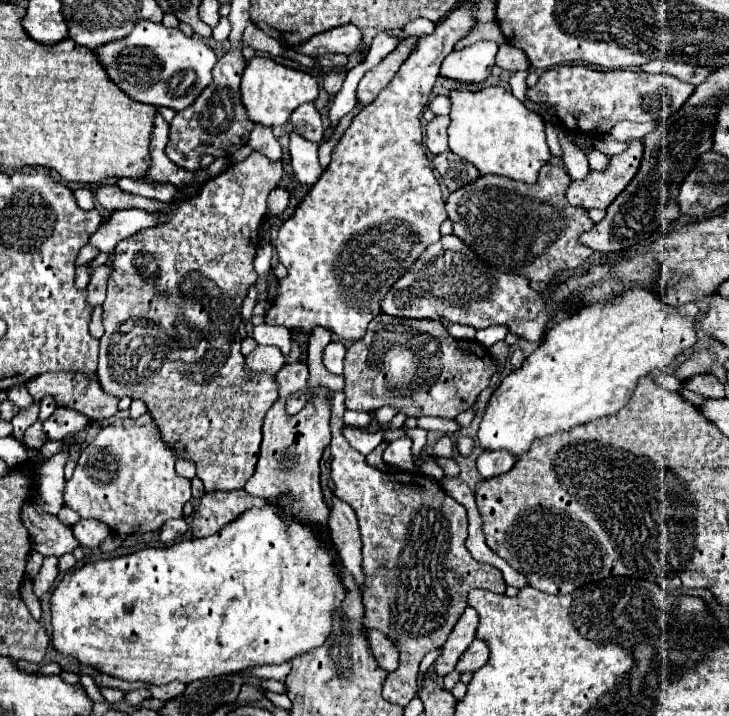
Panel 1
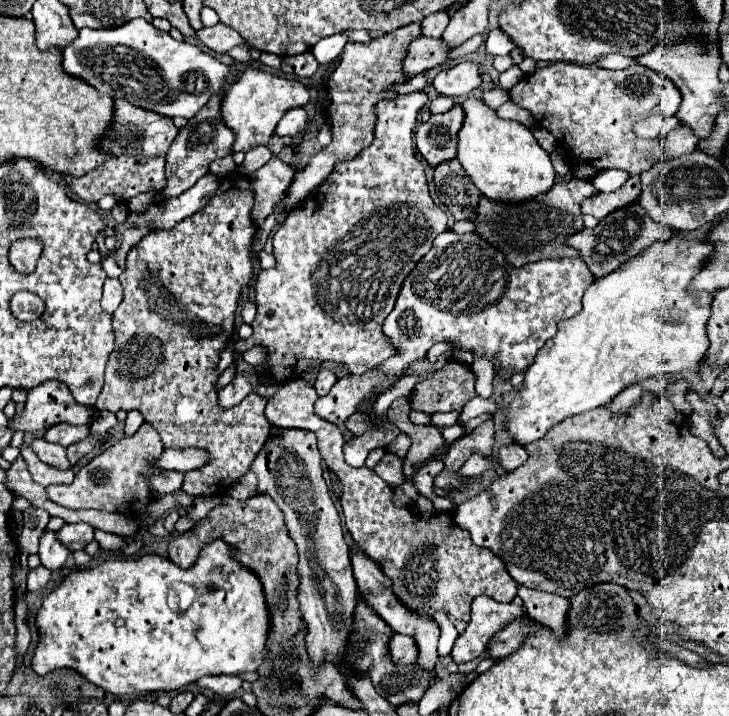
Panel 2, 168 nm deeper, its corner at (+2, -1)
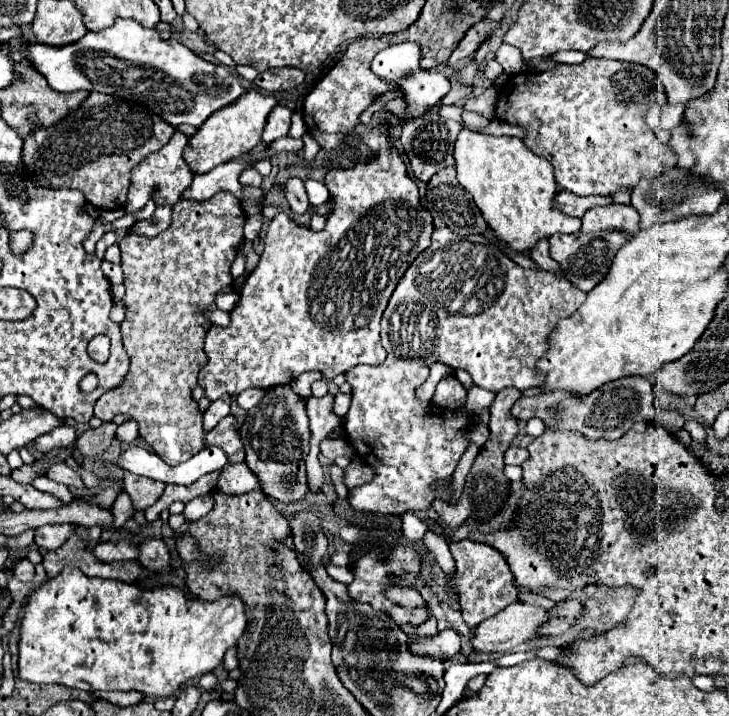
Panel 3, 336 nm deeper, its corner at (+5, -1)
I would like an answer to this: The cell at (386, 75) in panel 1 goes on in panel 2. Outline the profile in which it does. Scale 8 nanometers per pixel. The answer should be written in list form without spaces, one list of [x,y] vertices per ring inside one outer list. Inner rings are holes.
[[[418,36],[414,44],[406,50],[406,60],[402,60],[402,74],[406,78],[424,72],[426,68],[436,68],[436,66],[446,66],[448,64],[448,52],[438,38],[424,38]]]

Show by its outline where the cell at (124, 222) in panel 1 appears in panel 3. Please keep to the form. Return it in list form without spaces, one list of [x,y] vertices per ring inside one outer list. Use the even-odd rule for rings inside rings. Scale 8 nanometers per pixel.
[[[257,144],[255,150],[251,150],[247,156],[241,156],[227,164],[221,164],[219,168],[213,168],[207,174],[197,174],[193,178],[191,188],[185,190],[183,200],[205,202],[217,192],[231,192],[233,196],[237,196],[239,202],[243,202],[243,186],[239,182],[243,168],[249,168],[255,162],[267,160],[267,158],[269,158],[269,144]]]

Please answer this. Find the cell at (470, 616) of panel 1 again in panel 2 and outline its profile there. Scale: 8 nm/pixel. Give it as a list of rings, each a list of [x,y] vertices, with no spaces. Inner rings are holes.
[[[476,596],[472,600],[472,612],[470,612],[470,622],[466,630],[458,636],[454,648],[452,648],[452,660],[456,664],[468,662],[484,654],[486,642],[502,630],[514,616],[522,616],[526,612],[524,606],[514,606],[514,604],[504,604],[496,602],[488,596]]]

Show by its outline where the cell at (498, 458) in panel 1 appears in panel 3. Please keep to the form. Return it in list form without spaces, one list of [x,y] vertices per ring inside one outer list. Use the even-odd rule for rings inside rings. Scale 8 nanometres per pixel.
[[[511,446],[505,452],[505,464],[523,464],[527,458],[529,458],[529,452],[527,448],[521,448],[521,446]]]

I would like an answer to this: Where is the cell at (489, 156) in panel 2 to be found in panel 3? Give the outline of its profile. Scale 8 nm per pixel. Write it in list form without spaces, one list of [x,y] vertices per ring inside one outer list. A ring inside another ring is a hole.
[[[461,130],[453,148],[457,180],[473,196],[473,202],[481,210],[493,236],[507,244],[513,252],[527,254],[541,238],[553,234],[575,234],[581,228],[581,220],[553,210],[557,182],[553,178],[553,166],[533,154],[519,138],[513,136],[487,136],[479,132]]]

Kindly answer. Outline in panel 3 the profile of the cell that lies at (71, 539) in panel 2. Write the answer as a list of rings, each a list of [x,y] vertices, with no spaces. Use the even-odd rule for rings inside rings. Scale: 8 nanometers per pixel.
[[[53,524],[53,526],[35,528],[35,544],[45,550],[55,550],[67,540],[67,536],[73,530],[75,528],[71,524]]]

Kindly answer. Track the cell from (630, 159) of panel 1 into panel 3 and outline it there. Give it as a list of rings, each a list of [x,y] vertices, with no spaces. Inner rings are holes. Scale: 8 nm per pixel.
[[[621,204],[593,208],[581,218],[581,232],[591,234],[601,230],[617,230],[633,238],[639,232],[639,214],[633,206]]]

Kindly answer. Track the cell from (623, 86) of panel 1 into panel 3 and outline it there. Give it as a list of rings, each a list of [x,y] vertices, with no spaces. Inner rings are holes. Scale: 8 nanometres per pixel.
[[[587,58],[577,66],[557,66],[551,72],[525,72],[511,76],[499,88],[497,118],[501,122],[517,124],[525,128],[523,142],[527,148],[543,158],[547,158],[555,168],[557,184],[577,196],[613,196],[617,190],[633,190],[641,178],[655,178],[661,170],[675,164],[675,156],[669,146],[661,144],[654,132],[645,124],[645,114],[653,104],[667,102],[665,90],[659,76],[651,68],[617,62]]]

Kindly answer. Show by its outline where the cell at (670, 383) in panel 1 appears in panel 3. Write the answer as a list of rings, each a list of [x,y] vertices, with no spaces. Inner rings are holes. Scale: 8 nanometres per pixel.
[[[627,376],[627,378],[613,380],[611,384],[603,384],[603,388],[597,388],[587,398],[583,396],[583,400],[575,400],[575,396],[567,396],[567,392],[545,392],[535,398],[521,396],[515,402],[511,414],[523,422],[531,418],[539,418],[549,430],[575,430],[591,440],[601,440],[601,438],[617,440],[635,422],[653,422],[657,416],[657,406],[655,406],[655,394],[651,382],[647,378]]]

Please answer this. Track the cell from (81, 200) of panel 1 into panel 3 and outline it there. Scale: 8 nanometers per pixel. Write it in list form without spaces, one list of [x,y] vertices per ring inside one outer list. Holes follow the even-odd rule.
[[[102,260],[101,269],[111,284],[123,283],[123,271],[119,264],[113,264],[106,260]]]

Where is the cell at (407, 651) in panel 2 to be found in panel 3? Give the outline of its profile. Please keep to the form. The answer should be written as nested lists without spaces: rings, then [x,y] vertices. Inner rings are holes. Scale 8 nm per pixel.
[[[443,630],[435,638],[409,642],[409,648],[415,656],[429,656],[429,658],[447,660],[461,650],[461,638],[453,630]]]

